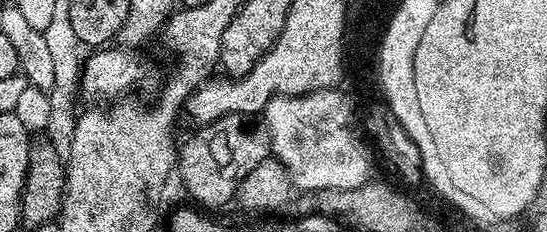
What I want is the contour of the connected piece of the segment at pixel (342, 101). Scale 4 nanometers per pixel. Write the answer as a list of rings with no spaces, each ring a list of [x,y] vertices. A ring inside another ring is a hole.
[[[341,87],[319,88],[303,96],[273,96],[264,109],[273,159],[288,170],[291,185],[302,192],[355,188],[371,179],[370,156],[354,133],[354,108]]]

